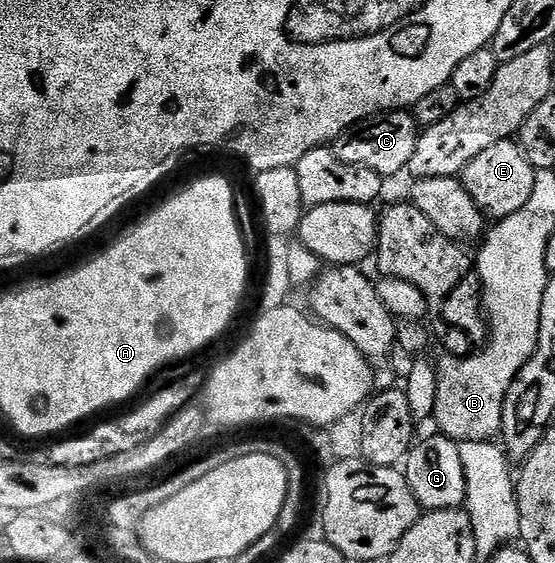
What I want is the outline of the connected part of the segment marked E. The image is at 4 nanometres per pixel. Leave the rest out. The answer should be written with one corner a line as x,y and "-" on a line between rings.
508,139
493,143
466,165
461,174
461,184
491,219
502,219
513,215
513,211
521,211
525,203
529,203
529,195
533,195
536,175
535,164
523,152
518,140

